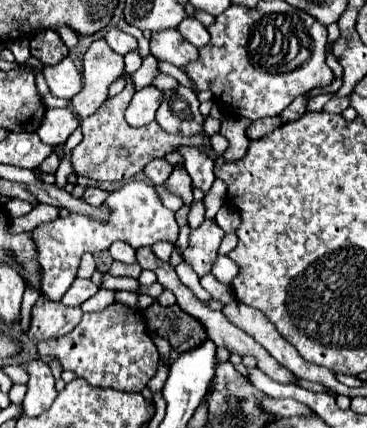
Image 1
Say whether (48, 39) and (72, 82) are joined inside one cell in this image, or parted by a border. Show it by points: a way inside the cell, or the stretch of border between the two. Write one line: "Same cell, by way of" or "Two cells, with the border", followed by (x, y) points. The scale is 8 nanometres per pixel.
Two cells, with the border (44, 66), (56, 66), (59, 62), (61, 62), (61, 60), (64, 60), (66, 57), (69, 56)

